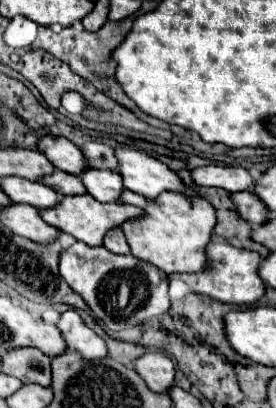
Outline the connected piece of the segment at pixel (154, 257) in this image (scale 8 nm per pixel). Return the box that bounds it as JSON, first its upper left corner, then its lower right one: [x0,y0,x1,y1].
[120,188,216,274]

